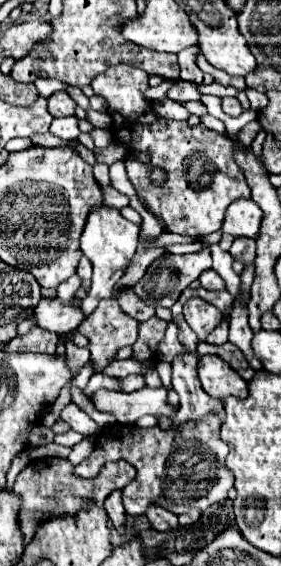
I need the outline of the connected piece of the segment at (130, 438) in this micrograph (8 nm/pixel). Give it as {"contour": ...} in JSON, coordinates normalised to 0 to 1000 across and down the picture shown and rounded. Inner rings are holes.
{"contour":[[[737,730],[708,744],[665,747],[665,754],[502,758],[488,751],[388,751],[359,758],[338,776],[331,800],[267,825],[267,839],[324,846],[352,836],[374,814],[445,811],[488,829],[488,843],[438,864],[438,892],[459,910],[509,910],[530,889],[559,889],[623,910],[665,906],[673,896],[730,903],[744,892],[808,878],[836,857],[836,843],[794,822],[808,786],[779,776],[786,740],[772,730]]]}

